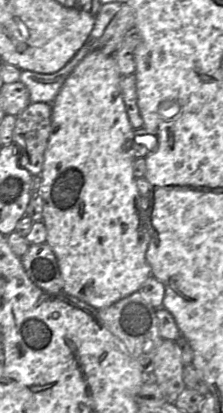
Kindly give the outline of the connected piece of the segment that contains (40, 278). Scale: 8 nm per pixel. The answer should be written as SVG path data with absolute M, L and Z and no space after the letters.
M48 243L30 245L21 257L22 267L30 280L48 294L63 292L63 279L56 256Z

